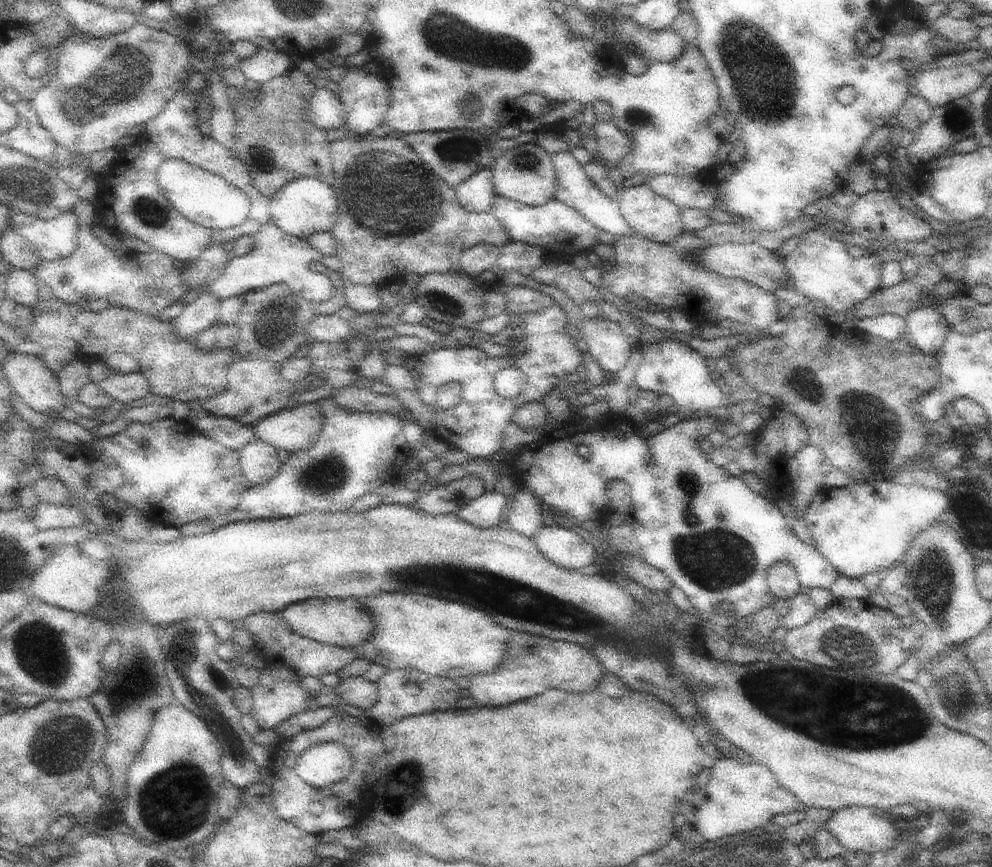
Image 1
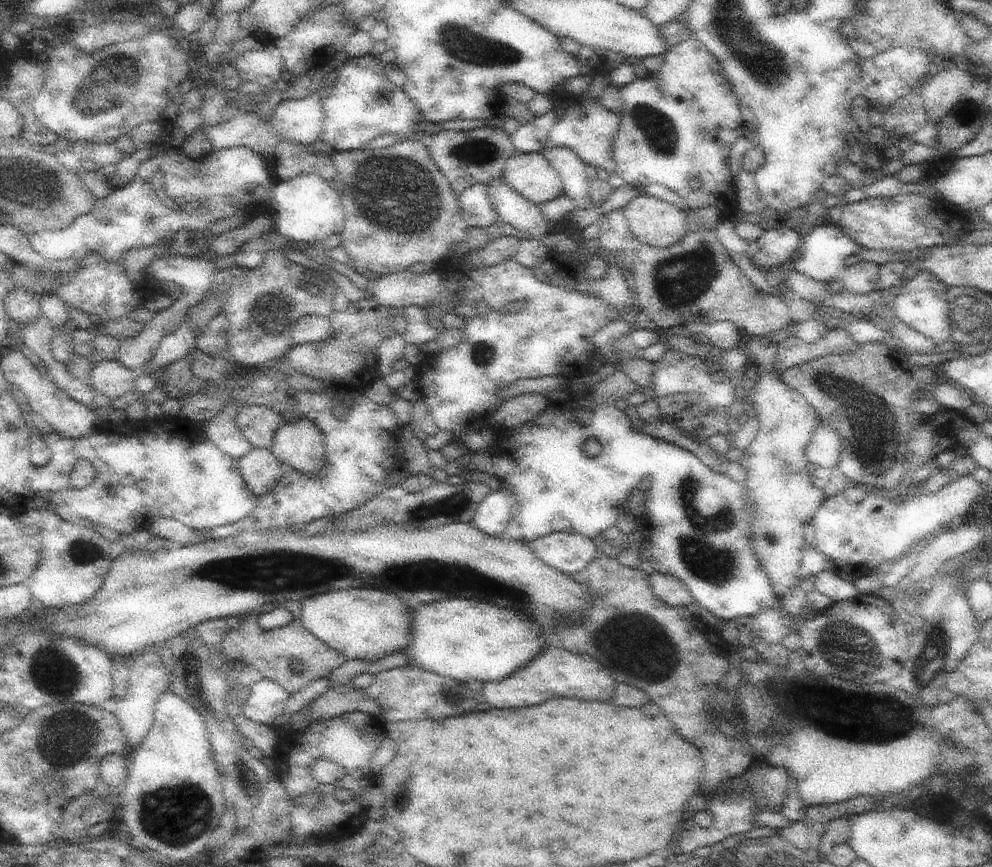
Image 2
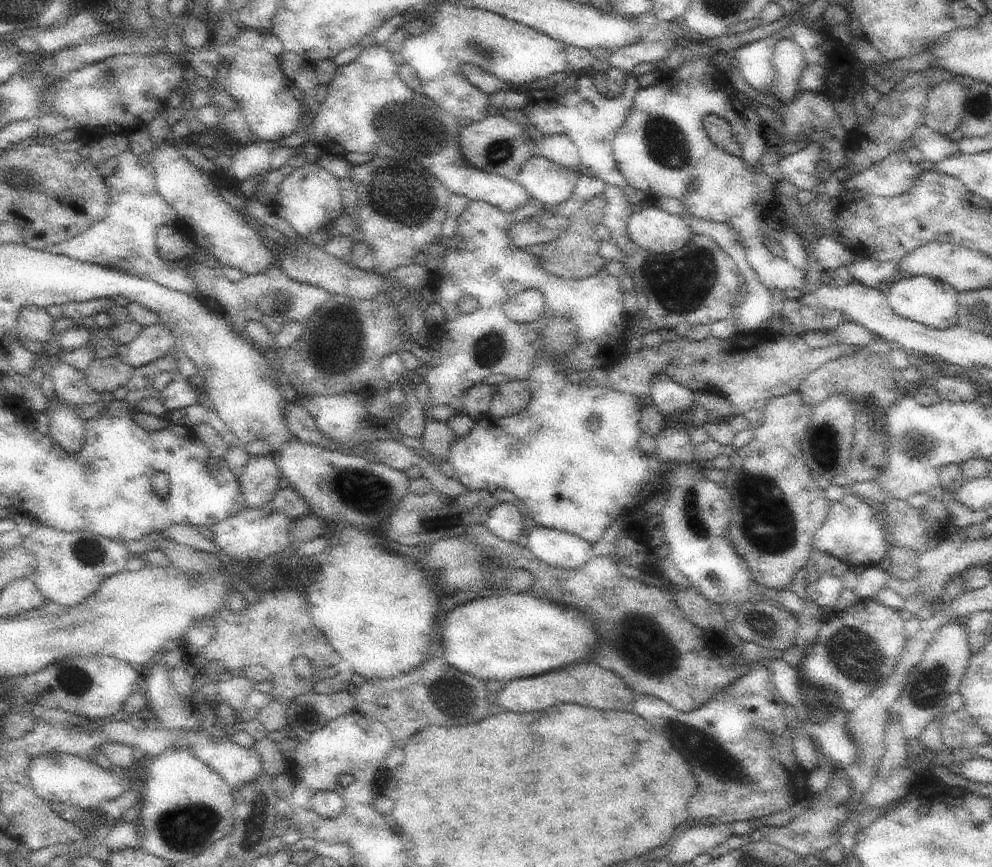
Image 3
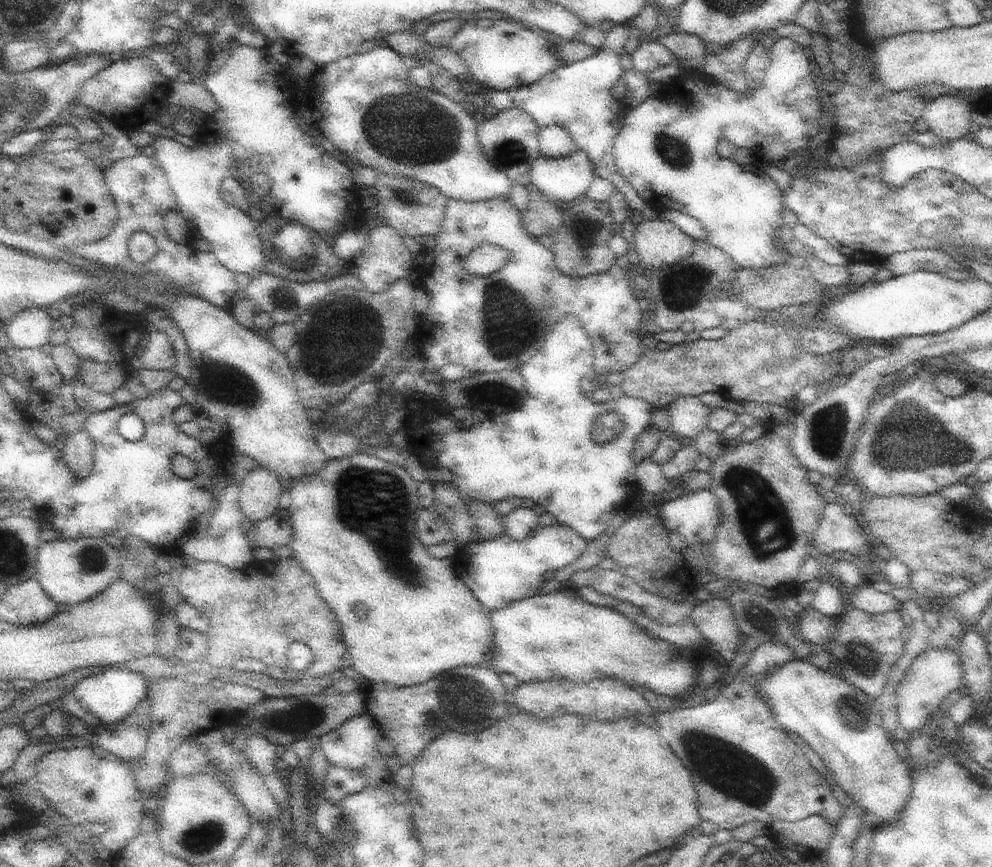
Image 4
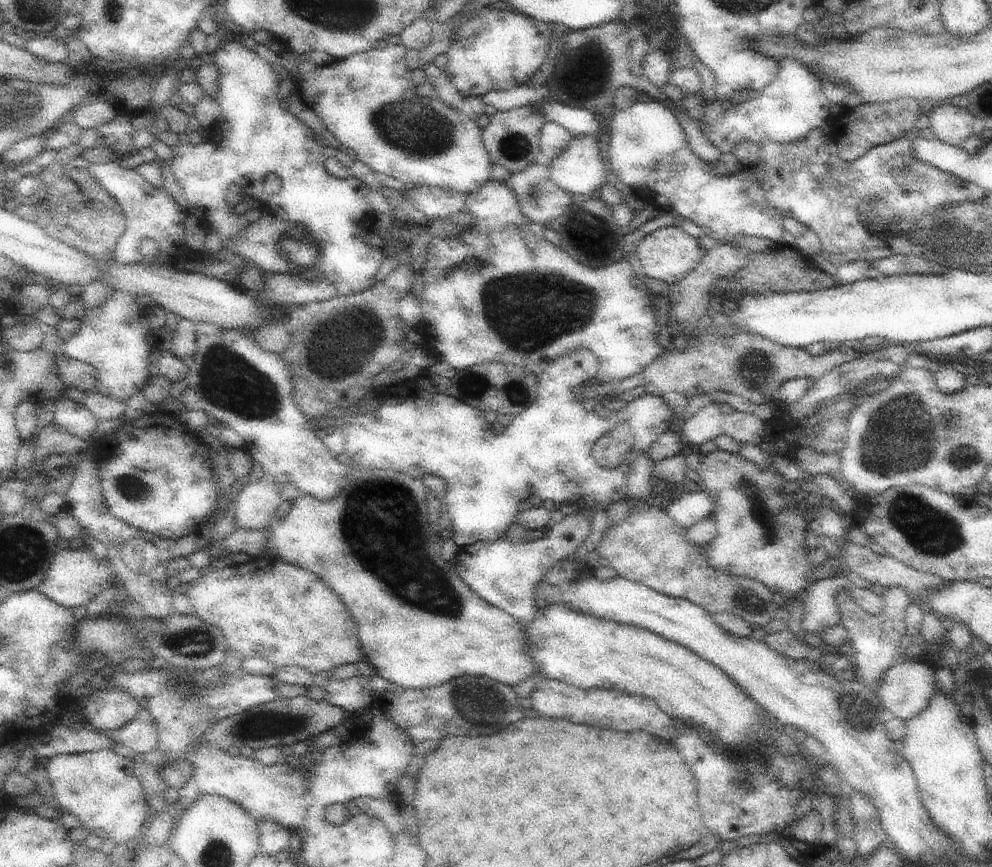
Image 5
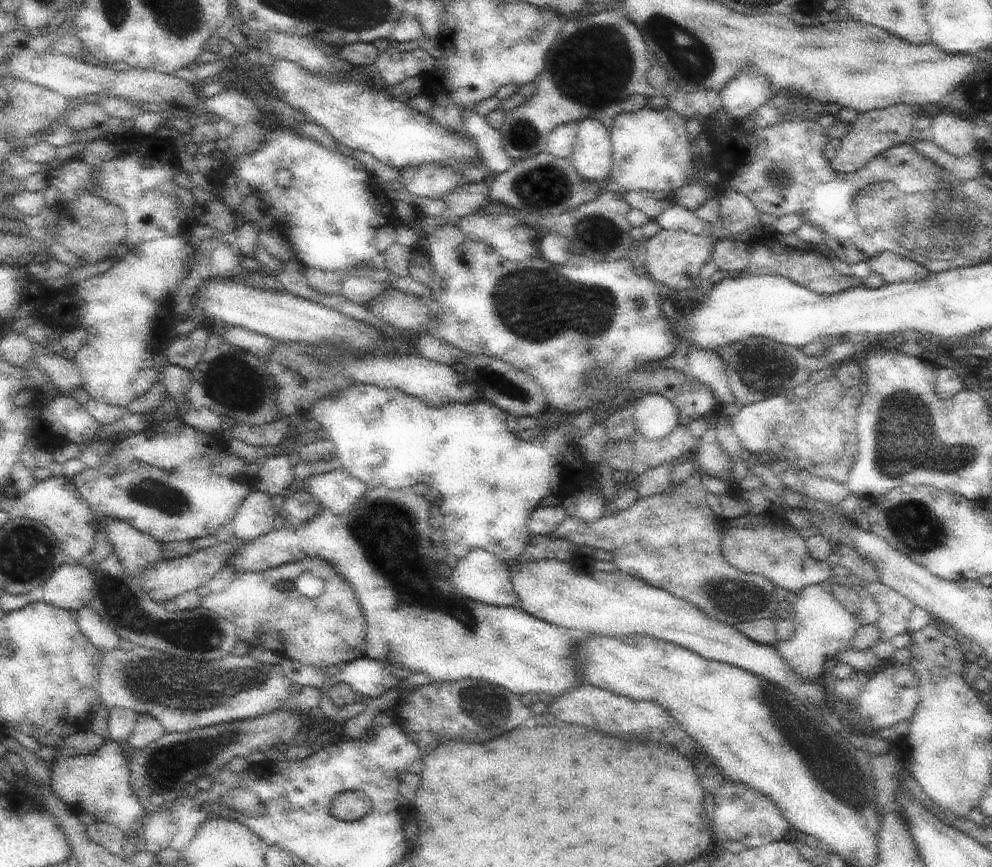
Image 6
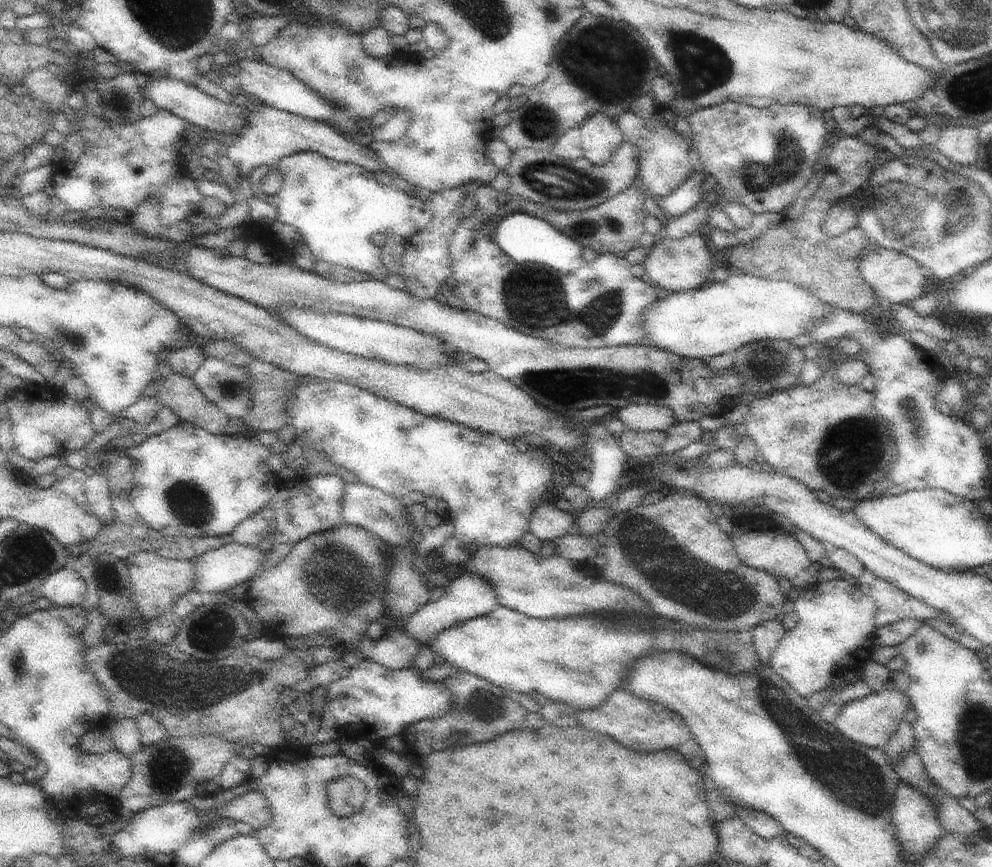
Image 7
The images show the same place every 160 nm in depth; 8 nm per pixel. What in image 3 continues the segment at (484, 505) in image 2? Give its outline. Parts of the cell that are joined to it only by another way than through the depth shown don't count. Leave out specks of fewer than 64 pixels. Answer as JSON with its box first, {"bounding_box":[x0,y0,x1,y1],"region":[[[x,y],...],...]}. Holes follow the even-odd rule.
{"bounding_box":[485,502,526,543],"region":[[[500,502],[490,510],[490,516],[485,523],[492,532],[496,533],[496,536],[518,543],[526,533],[522,516],[514,504]]]}

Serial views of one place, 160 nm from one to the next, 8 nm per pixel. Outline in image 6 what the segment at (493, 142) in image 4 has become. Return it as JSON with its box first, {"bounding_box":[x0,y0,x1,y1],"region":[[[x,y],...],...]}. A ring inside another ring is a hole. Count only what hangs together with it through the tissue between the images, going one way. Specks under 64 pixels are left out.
{"bounding_box":[499,8,656,161],"region":[[[622,8],[618,10],[584,14],[566,22],[554,46],[548,50],[548,64],[540,76],[542,80],[537,80],[534,96],[509,110],[499,129],[504,148],[515,161],[544,153],[549,136],[560,125],[577,125],[581,120],[597,118],[610,129],[628,97],[639,94],[648,99],[656,94],[647,79],[654,58],[640,29]],[[552,70],[558,70],[560,90]]]}

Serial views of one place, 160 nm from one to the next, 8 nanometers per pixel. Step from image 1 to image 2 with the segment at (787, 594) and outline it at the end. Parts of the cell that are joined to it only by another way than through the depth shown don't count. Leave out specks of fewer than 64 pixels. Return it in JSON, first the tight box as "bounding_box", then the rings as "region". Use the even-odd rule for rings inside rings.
{"bounding_box":[737,336,826,599],"region":[[[749,336],[745,339],[749,351],[756,357],[758,377],[746,388],[748,405],[759,419],[756,439],[737,461],[746,470],[746,490],[754,502],[752,550],[760,560],[778,599],[792,591],[802,580],[800,576],[806,524],[824,506],[826,494],[810,482],[807,448],[821,424],[808,402],[790,388],[774,372],[779,343],[770,338]]]}

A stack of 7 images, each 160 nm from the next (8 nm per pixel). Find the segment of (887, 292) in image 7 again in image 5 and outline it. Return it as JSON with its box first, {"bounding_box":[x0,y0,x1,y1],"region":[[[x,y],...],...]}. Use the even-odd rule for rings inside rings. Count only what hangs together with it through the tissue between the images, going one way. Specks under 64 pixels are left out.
{"bounding_box":[871,253,948,277],"region":[[[896,253],[889,257],[884,257],[875,261],[871,261],[873,266],[877,268],[886,277],[894,275],[909,275],[911,272],[919,275],[941,275],[948,271],[945,266],[932,262],[926,257],[920,255],[904,255]]]}

